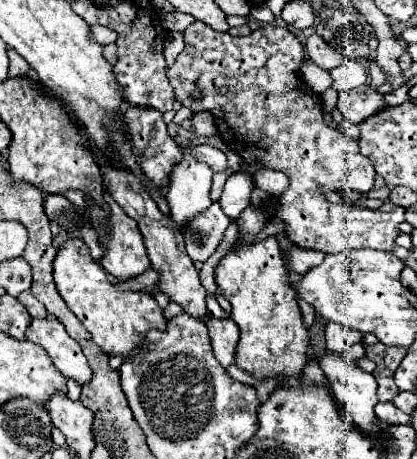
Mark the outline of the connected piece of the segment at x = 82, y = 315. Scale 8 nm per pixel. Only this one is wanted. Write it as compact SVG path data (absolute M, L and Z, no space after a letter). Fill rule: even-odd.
M76 237L58 247L54 257L54 283L70 311L84 323L92 341L108 355L128 357L148 329L166 329L166 319L156 299L146 291L120 291L108 281L108 273L98 261L92 261L88 245Z

